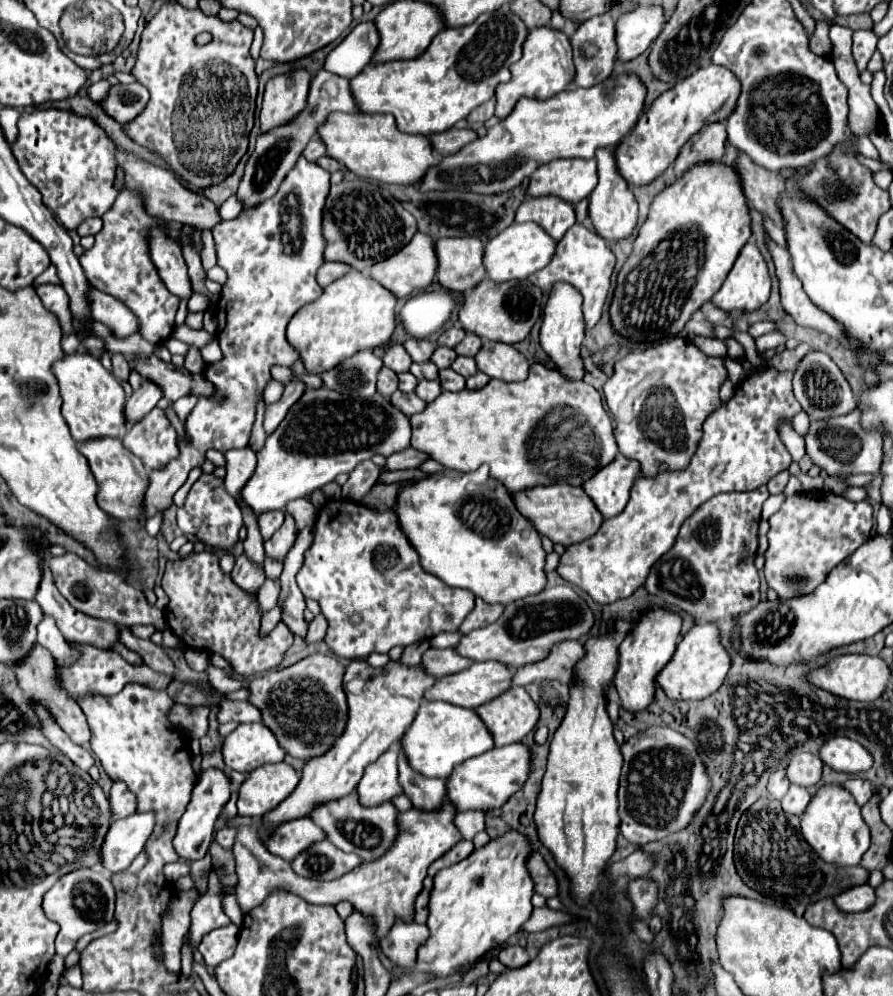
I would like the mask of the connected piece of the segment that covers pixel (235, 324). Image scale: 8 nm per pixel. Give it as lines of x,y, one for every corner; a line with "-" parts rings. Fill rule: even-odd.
301,156
271,200
265,200
233,220
219,222
213,228
217,264
227,272
227,282
223,284
215,308
219,318
217,342
223,358
215,364
207,364
203,372
205,380
213,384
215,394
199,398
187,416
187,440
179,438
179,456
169,460
161,470
149,472
143,514
137,518
141,526
157,512
171,508
173,494
185,484
189,472
205,462
209,448
225,454
231,448
245,448
249,444
257,402
271,380
271,366
293,366
299,360
299,352
287,342
285,330
291,316
323,292
315,274
325,262
323,252
327,244
321,222
327,192
329,172
-
287,198
293,198
293,214
287,214

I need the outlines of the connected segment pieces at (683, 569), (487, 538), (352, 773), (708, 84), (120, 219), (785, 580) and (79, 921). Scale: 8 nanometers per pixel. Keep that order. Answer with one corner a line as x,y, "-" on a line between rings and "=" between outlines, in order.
759,486
751,492
731,492
715,494
711,500
701,504
679,530
679,536
673,548
663,554
645,580
645,590
663,602
677,606
691,614
695,622
717,622
723,618
735,618
743,612
749,612
759,604
759,572
753,566
757,552
757,528
761,520
761,506
769,498
767,486
=
487,464
479,466
475,472
443,468
441,472
429,474
423,480
405,484
397,494
393,512
399,520
399,528
419,554
423,570
453,588
471,590
475,596
487,602
509,604
513,600
541,592
547,584
543,572
545,550
541,546
541,536
533,524
517,512
513,494
489,474
=
353,660
347,666
343,688
349,702
349,720
343,736
335,742
335,746
305,764
301,782
295,792
267,816
263,816
263,828
273,828
281,822
289,822
301,816
309,816
311,808
321,802
339,800
341,796
351,794
365,768
373,764
383,752
387,752
395,742
401,740
405,730
411,726
417,708
423,702
423,692
435,684
435,678
425,674
417,666
401,666
399,662
389,662
383,668
373,668
365,660
=
709,64
699,68
693,76
675,84
671,90
663,92
659,98
651,102
647,112
639,118
637,126
623,138
623,142
615,150
617,166
623,178
631,186
645,186
655,180
665,168
677,158
683,144
697,134
703,126
717,122
715,112
731,100
731,110
741,94
741,84
737,76
717,64
=
121,192
113,208
103,214
103,228
95,234
93,248
85,250
79,258
87,280
93,280
95,288
111,294
121,302
125,302
123,296
135,296
131,308
135,310
135,316
139,320
139,332
147,342
165,342
171,336
175,328
175,312
180,302
161,282
147,250
147,230
161,224
167,228
163,220
153,218
143,210
143,200
139,196
133,196
131,192
=
827,490
801,492
795,496
787,496
781,510
769,518
769,524
771,530
769,530
769,548
765,552
765,580
769,588
777,592
777,596
787,600
791,596
797,596
799,582
805,582
803,592
811,594
827,578
831,568
835,568
839,562
851,556
863,542
869,540
873,528
873,508
867,500
851,502
=
101,866
95,868
79,868
65,876
61,876
43,896
43,912
49,920
57,922
61,926
57,934
57,954
67,956
75,942
87,934
95,932
97,928
109,924
113,920
113,908
115,908
115,890
111,886
111,878

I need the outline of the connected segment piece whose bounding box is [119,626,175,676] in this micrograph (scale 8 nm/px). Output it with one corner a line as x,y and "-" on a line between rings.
119,626
119,642
125,644
129,650
137,652
149,668
155,668
159,672
165,672
169,676
175,676
173,662
169,660
169,656
163,652
161,646
153,644
151,640
137,638
129,628
123,628
123,626

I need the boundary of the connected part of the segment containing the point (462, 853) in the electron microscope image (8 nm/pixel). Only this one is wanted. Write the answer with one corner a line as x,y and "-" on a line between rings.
461,840
461,842
455,844
447,854
443,854
439,860
435,860
435,862
429,866
429,876
433,878
441,868
451,866
451,864
455,864
455,862
467,858
471,852
473,852
473,842
469,842
469,840

